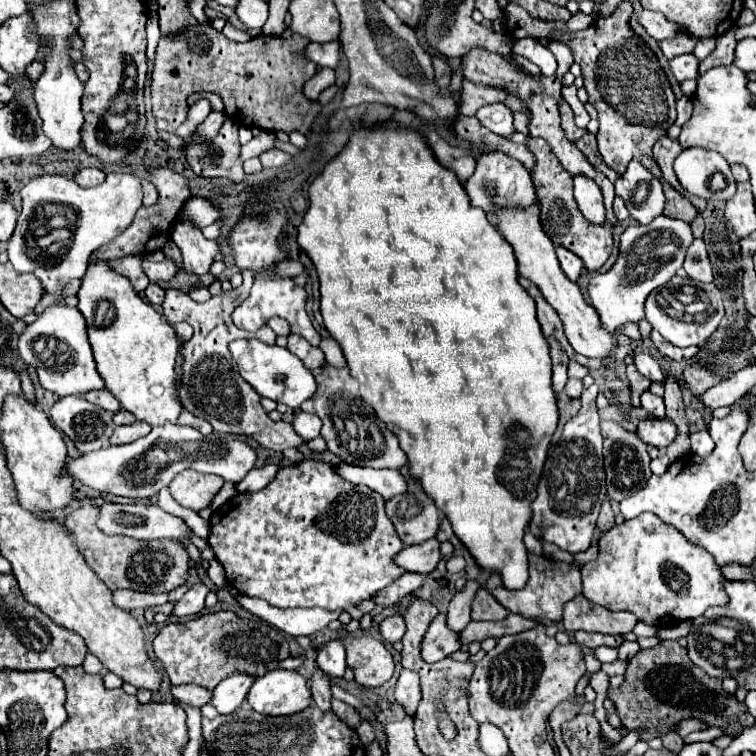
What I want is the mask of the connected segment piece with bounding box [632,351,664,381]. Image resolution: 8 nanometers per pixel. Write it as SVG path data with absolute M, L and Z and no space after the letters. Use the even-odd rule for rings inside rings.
M634 351L634 365L638 367L638 371L642 373L642 375L646 375L648 379L652 379L652 381L662 381L664 379L664 375L662 375L662 371L660 371L660 365L656 363L656 359L652 359L648 353L642 353L642 351Z

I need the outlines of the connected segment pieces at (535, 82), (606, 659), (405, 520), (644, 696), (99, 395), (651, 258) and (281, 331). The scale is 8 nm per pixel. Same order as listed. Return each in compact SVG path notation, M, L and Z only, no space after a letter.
M550 41L550 51L554 53L556 61L558 61L558 71L556 75L552 77L544 77L544 75L524 75L524 73L518 73L502 55L498 53L492 53L492 51L486 51L484 47L478 47L478 49L470 49L470 53L466 53L462 57L462 75L470 81L476 81L476 83L484 83L484 85L496 85L496 87L504 87L508 93L514 93L522 99L526 99L528 103L528 109L532 113L532 119L530 119L530 135L532 137L542 137L544 141L548 141L552 153L558 157L558 161L562 163L562 167L568 171L568 173L574 173L574 175L584 175L592 181L596 181L596 185L602 189L602 195L604 195L604 205L606 205L606 221L614 227L618 225L618 219L614 217L614 211L612 211L612 199L614 199L614 185L606 179L604 173L598 173L588 161L586 157L582 157L582 153L564 137L562 133L562 127L560 127L560 113L558 113L558 101L560 101L560 91L562 91L562 77L564 73L570 69L572 65L572 53L570 49L560 43L560 41Z
M598 647L594 651L594 655L602 663L614 663L618 659L618 649L614 649L614 647Z
M406 491L386 503L386 515L392 519L404 545L416 545L432 539L440 525L440 513L424 491Z
M664 641L652 649L642 649L628 661L624 683L616 689L608 689L608 699L622 725L630 731L640 731L640 741L646 743L654 737L664 737L666 733L676 731L676 725L682 719L692 717L704 721L708 727L722 727L724 735L732 737L742 733L740 727L752 725L742 721L746 707L722 689L722 679L708 677L698 669L678 641Z
M100 389L100 391L90 391L88 395L90 395L88 399L90 399L92 403L100 405L102 409L106 409L106 411L110 411L110 413L116 413L116 411L118 411L118 401L116 401L116 397L114 397L112 393L108 393L106 389Z
M656 217L650 225L636 225L628 227L620 237L620 255L614 267L608 273L594 273L588 285L588 295L592 305L602 317L602 325L614 335L614 331L634 321L638 323L644 319L644 301L648 293L660 285L664 285L676 271L682 267L686 249L692 245L692 229L690 223L670 219L670 217Z
M272 317L272 319L268 321L268 325L272 327L272 331L274 331L276 335L290 335L288 321L286 321L286 319L282 319L282 317Z

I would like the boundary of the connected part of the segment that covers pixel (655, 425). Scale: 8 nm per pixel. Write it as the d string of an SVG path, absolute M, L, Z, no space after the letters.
M642 419L636 433L646 445L666 449L676 437L676 425L666 419Z

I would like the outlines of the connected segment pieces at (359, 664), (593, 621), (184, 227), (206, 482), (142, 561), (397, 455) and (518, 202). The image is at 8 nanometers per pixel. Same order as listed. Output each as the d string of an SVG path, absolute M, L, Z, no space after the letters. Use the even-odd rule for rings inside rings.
M346 635L342 639L348 655L348 667L356 675L356 683L364 687L380 687L394 675L394 661L382 641L370 635Z
M584 595L574 597L564 607L564 627L568 633L574 631L594 631L604 635L624 635L634 629L638 617L628 611L608 611L602 605L594 605Z
M180 221L174 225L172 241L178 245L184 257L184 269L194 275L208 273L214 255L218 253L218 243L204 239L204 235L192 227L188 221Z
M186 469L182 473L178 473L172 483L168 485L172 497L188 509L200 511L204 507L208 507L210 499L222 489L224 479L222 477L214 477L214 475L204 475L192 469Z
M84 499L84 507L66 517L68 531L76 537L76 543L86 559L86 563L96 571L96 575L108 585L108 589L134 589L148 593L170 593L176 587L184 585L188 579L188 561L190 555L178 541L138 541L138 539L122 539L122 537L106 537L100 529L96 529L94 521L98 517L98 507Z
M324 361L322 373L316 377L316 383L318 389L314 397L310 397L310 401L304 401L300 409L310 411L322 419L322 437L326 439L326 445L334 455L338 455L342 461L350 465L374 469L402 469L408 465L408 459L400 449L396 435L386 429L386 425L378 419L374 409L360 397L358 381L348 373L348 367L336 369Z
M484 153L482 157L478 157L474 175L470 177L470 181L464 181L462 185L472 199L472 205L480 207L492 215L504 207L528 209L528 205L534 205L534 201L536 201L530 173L526 171L526 167L520 161L516 161L504 153Z

